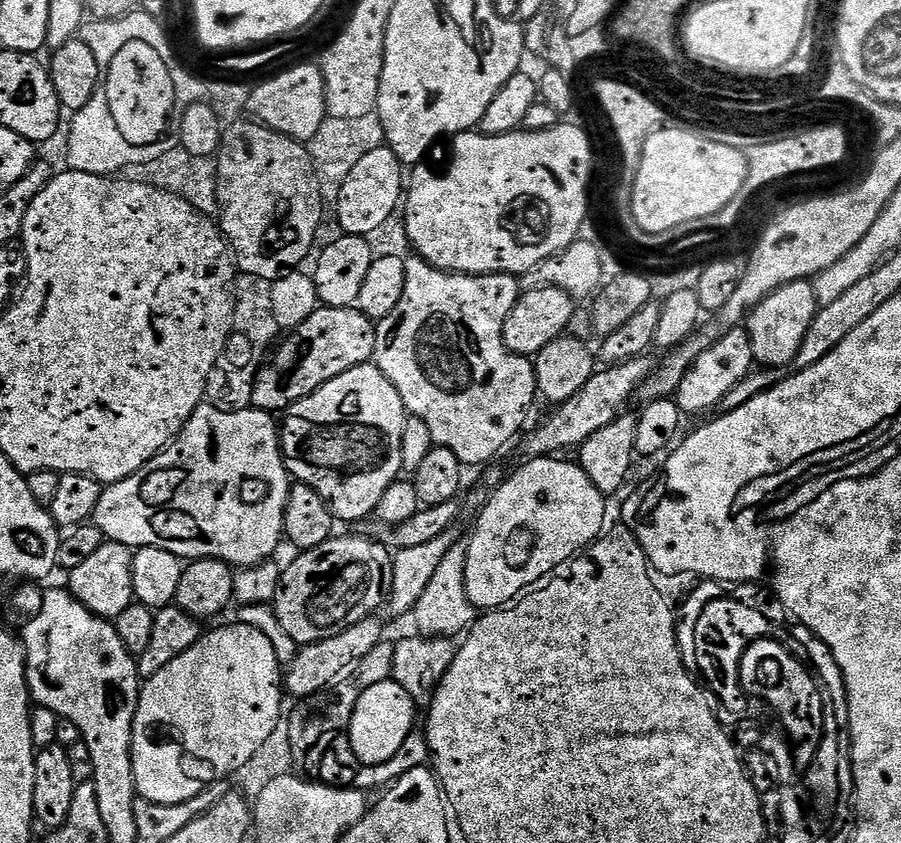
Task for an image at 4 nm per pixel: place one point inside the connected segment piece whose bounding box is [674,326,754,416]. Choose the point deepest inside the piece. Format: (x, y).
(728, 360)

